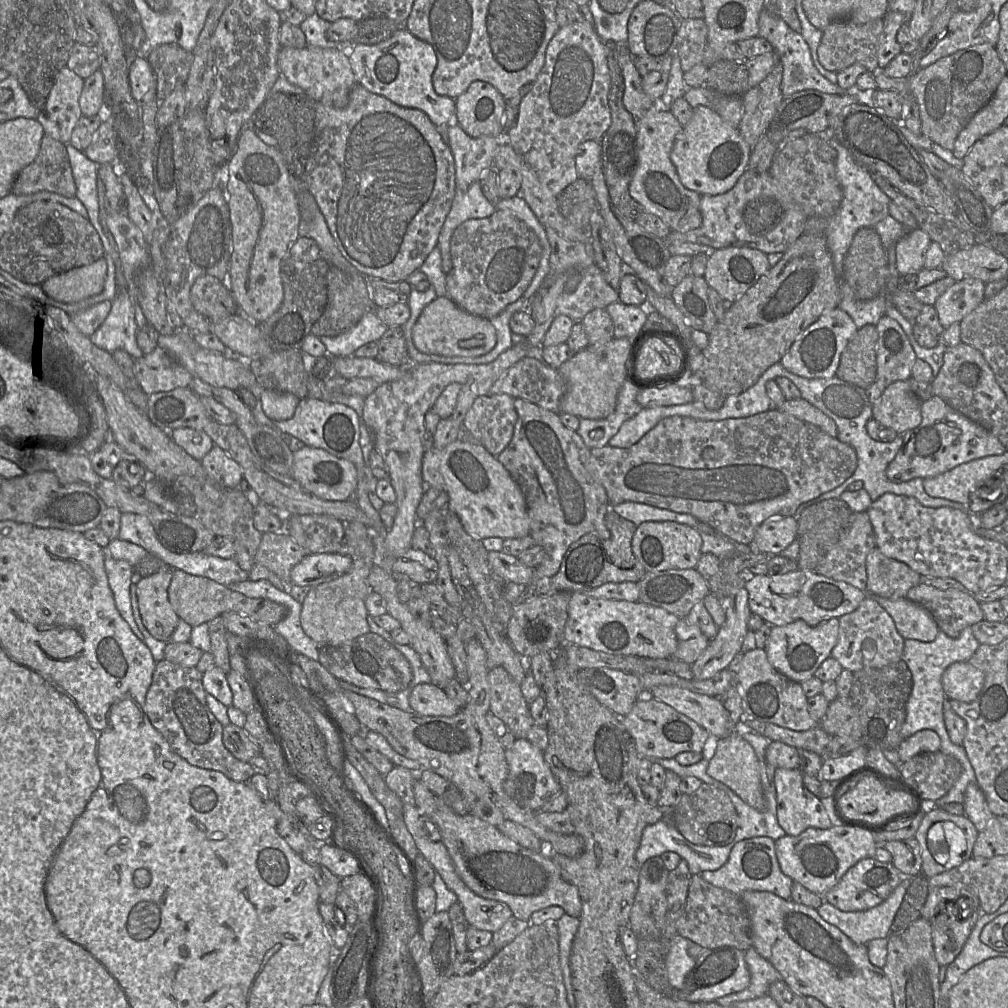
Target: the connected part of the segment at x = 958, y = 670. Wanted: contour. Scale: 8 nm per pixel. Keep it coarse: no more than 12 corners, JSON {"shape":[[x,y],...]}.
{"shape":[[968,661],[944,671],[950,700],[973,702],[984,673]]}

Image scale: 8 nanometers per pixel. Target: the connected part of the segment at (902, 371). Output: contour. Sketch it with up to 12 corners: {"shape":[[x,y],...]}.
{"shape":[[898,322],[878,330],[876,382],[909,381],[917,356]]}

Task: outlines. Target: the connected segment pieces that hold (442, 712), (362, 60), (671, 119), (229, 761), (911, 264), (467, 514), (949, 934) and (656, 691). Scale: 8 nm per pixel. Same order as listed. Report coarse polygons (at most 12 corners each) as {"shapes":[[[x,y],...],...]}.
{"shapes":[[[416,685],[409,696],[414,713],[451,717],[461,709],[443,688]],[[399,28],[347,46],[357,84],[436,127],[455,99],[433,89],[437,56]],[[656,104],[636,119],[629,192],[672,231],[702,224],[671,162],[683,126]],[[158,661],[147,716],[189,764],[254,775],[224,746],[196,667]],[[907,230],[896,244],[900,275],[919,273],[929,235]],[[482,445],[428,448],[427,487],[479,540],[530,534],[525,497]],[[947,902],[931,920],[940,966],[955,960],[978,918],[977,908],[959,920],[957,904]],[[655,686],[644,696],[668,704],[723,738],[736,731],[718,697]]]}

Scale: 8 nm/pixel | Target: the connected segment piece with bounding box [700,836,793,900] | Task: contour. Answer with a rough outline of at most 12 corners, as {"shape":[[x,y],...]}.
{"shape":[[775,840],[737,842],[722,867],[700,875],[735,895],[791,898]]}

